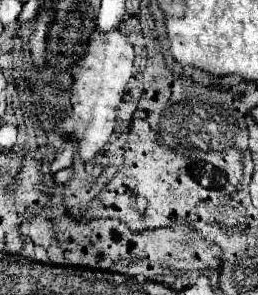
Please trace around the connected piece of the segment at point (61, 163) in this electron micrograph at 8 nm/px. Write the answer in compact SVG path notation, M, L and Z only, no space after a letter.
M67 139L67 143L65 143L65 149L55 157L55 161L51 163L51 171L55 173L55 171L59 171L59 169L65 169L65 167L69 167L71 163L73 163L73 157L75 157L75 145L77 145L77 141L71 141L71 139Z

